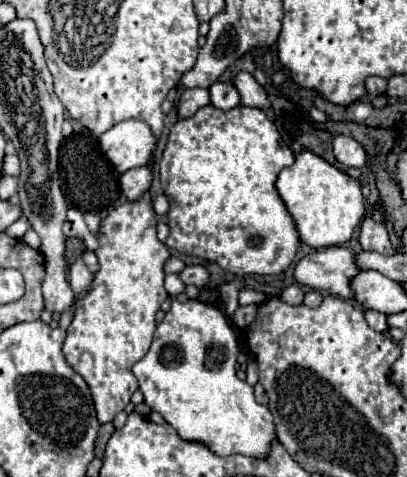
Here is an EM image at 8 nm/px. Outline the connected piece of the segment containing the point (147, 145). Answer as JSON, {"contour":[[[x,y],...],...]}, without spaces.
{"contour":[[[127,119],[99,135],[99,149],[117,173],[143,167],[153,157],[157,139],[143,121]]]}

